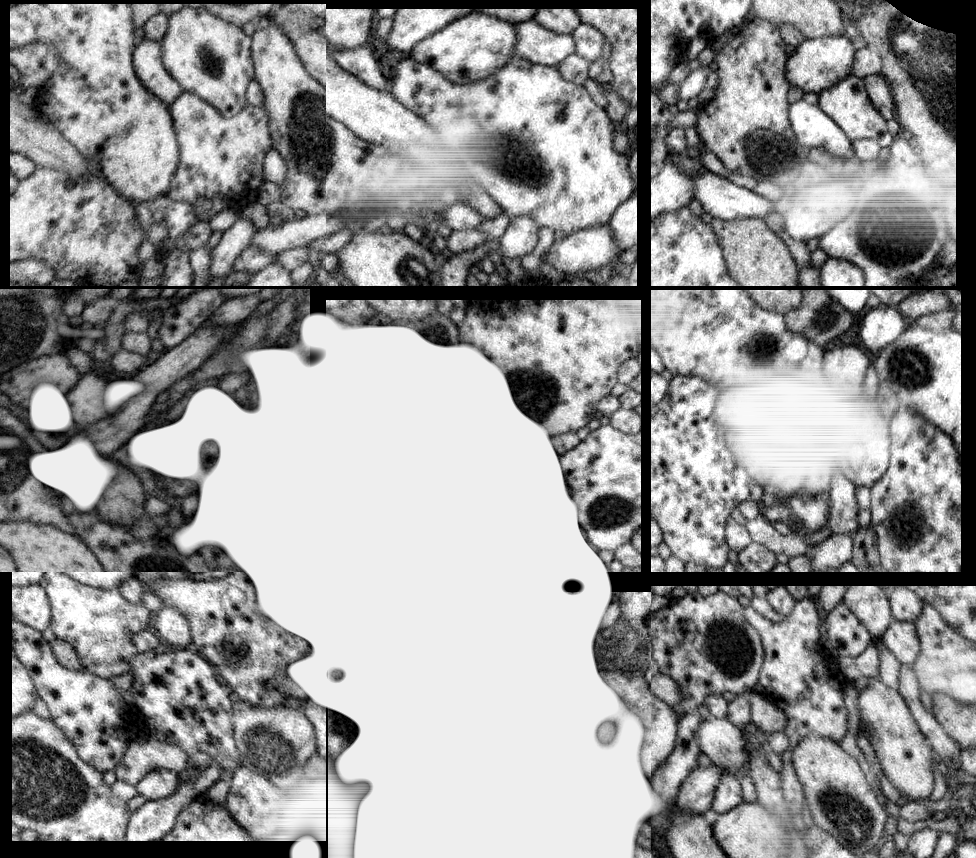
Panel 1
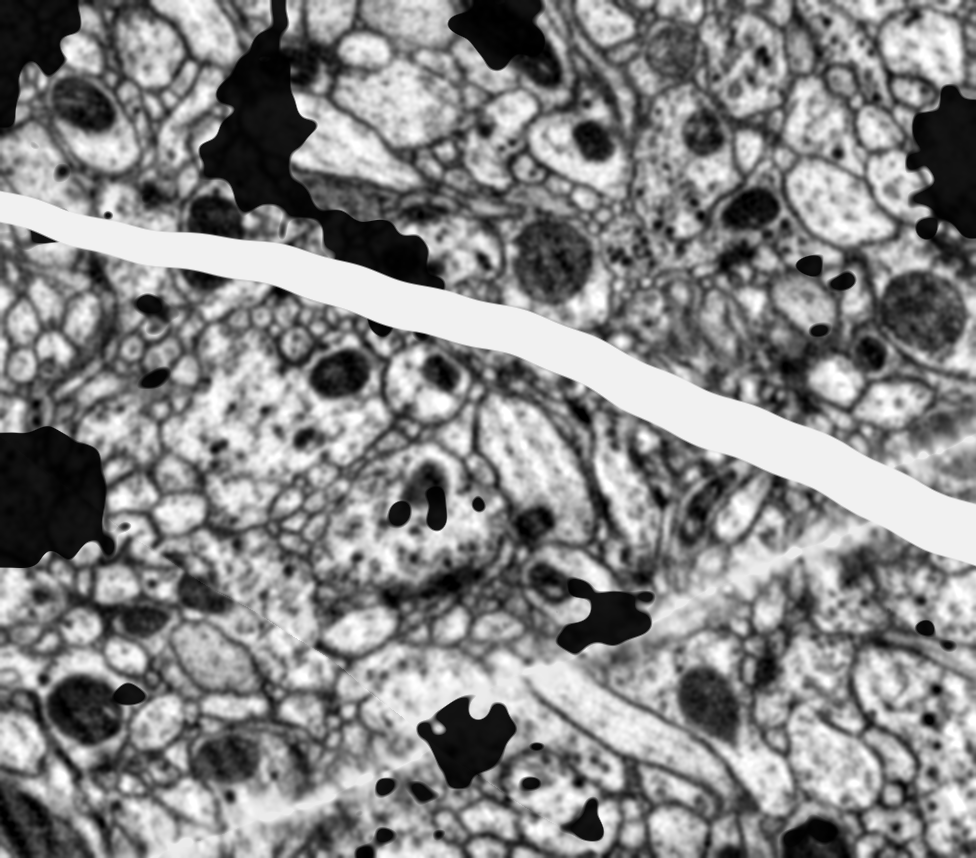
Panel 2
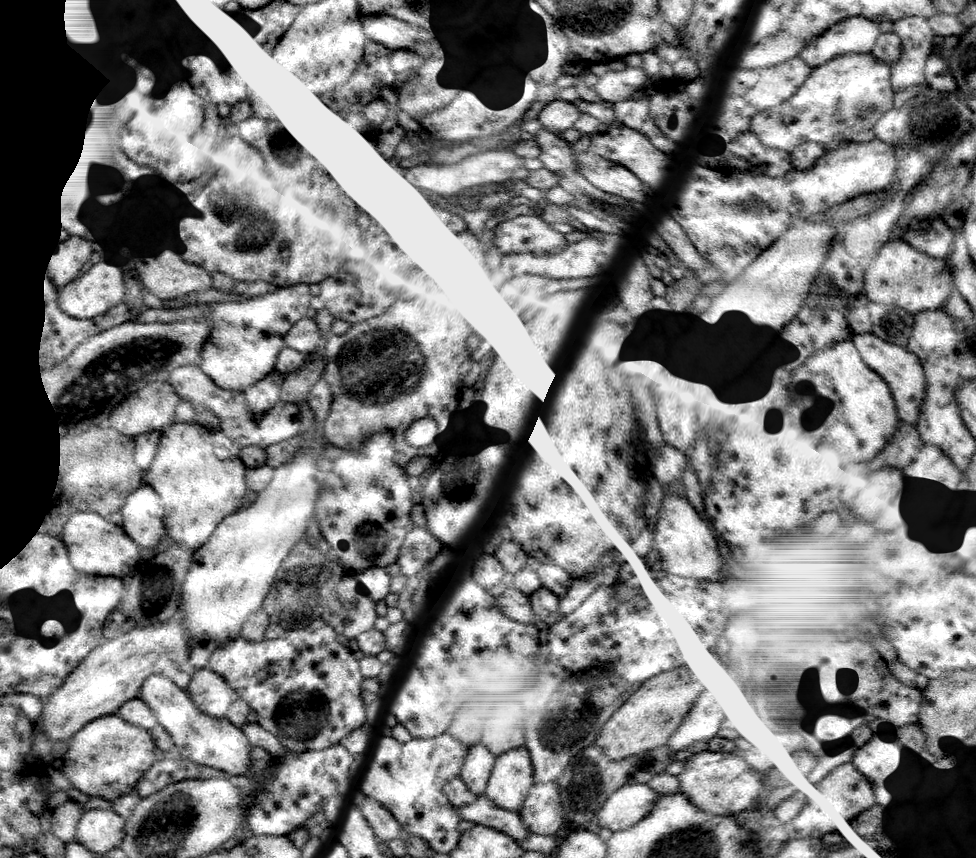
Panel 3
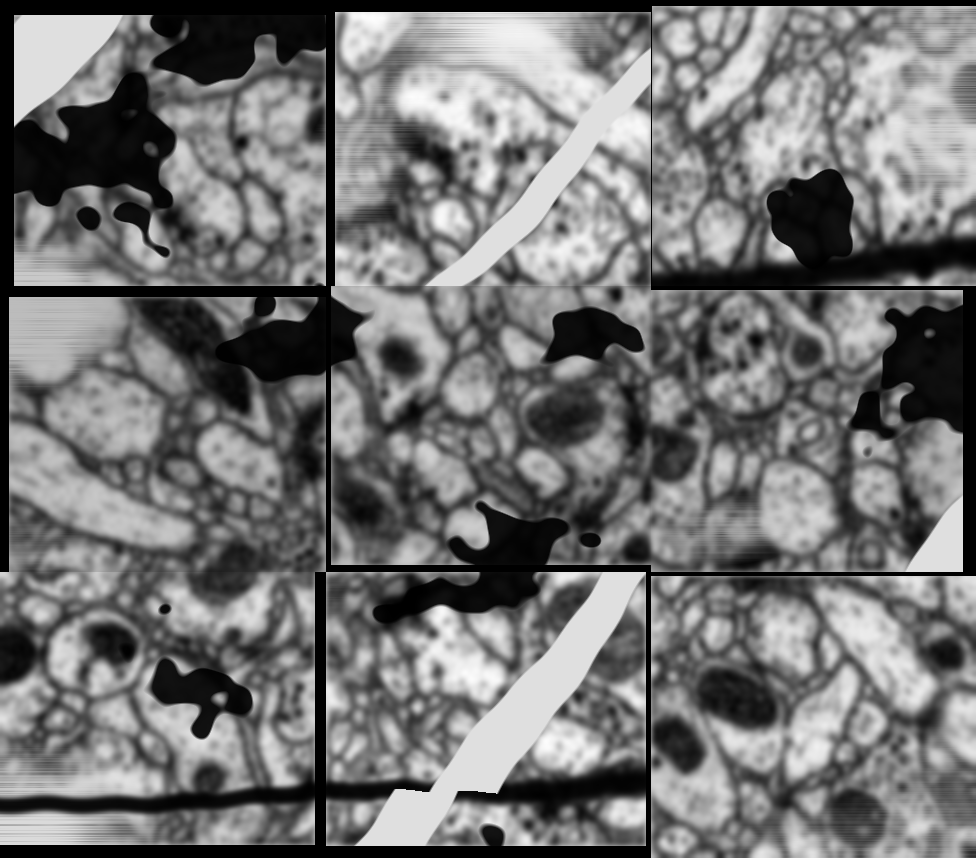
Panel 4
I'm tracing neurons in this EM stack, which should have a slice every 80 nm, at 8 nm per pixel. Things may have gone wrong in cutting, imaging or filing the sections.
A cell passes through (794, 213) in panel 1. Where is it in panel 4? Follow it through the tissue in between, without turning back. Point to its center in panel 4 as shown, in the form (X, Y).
(470, 389)

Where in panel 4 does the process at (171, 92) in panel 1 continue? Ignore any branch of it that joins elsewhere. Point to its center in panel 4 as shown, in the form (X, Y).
(265, 221)

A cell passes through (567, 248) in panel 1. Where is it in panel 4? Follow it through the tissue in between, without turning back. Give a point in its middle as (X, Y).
(373, 28)

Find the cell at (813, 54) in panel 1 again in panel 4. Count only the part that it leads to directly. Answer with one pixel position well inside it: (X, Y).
(482, 527)

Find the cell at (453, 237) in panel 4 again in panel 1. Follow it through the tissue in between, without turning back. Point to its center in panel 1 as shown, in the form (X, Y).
(536, 43)

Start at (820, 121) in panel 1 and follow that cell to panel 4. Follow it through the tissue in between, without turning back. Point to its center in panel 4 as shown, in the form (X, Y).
(546, 477)

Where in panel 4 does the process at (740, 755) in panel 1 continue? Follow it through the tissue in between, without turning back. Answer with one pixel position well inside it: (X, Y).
(870, 723)

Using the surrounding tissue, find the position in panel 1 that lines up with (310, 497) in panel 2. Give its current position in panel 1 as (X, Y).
(636, 402)

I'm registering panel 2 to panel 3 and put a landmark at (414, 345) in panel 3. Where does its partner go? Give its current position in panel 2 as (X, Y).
(572, 291)

